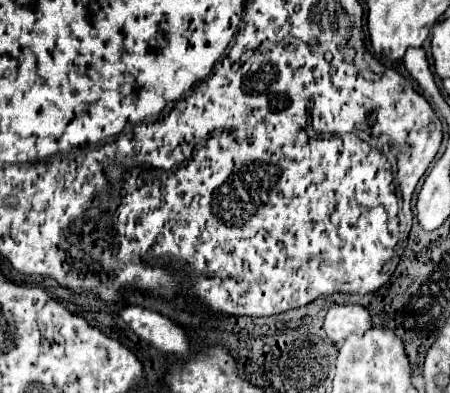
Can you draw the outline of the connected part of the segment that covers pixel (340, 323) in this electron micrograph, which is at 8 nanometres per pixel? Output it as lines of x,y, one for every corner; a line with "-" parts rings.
356,303
334,305
326,313
324,329
334,343
344,343
350,333
362,335
372,327
372,317
366,307

